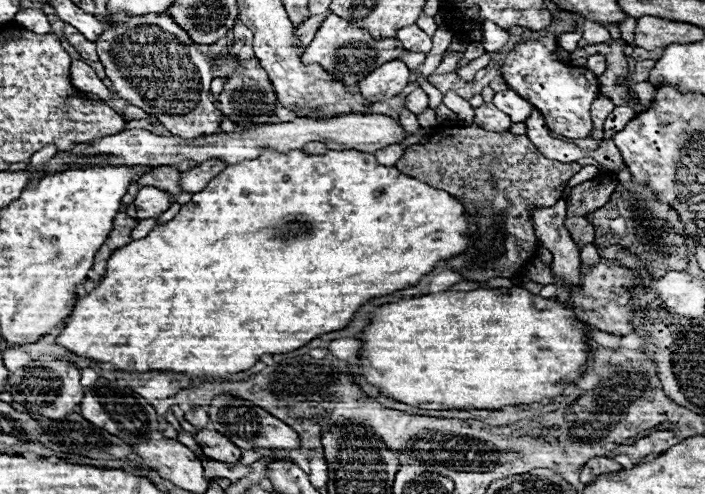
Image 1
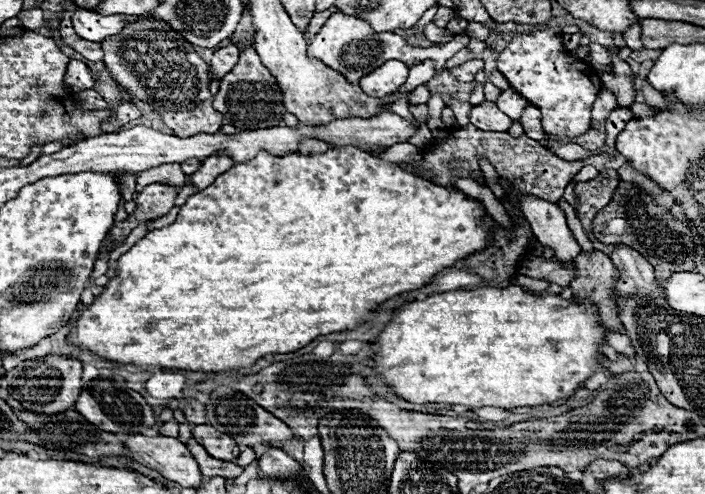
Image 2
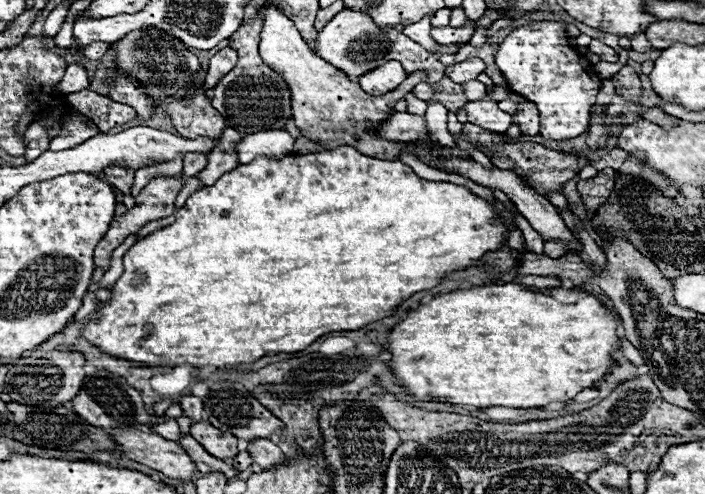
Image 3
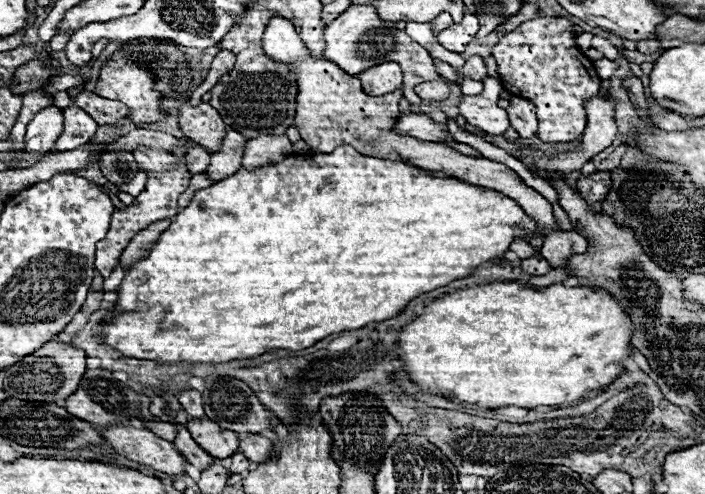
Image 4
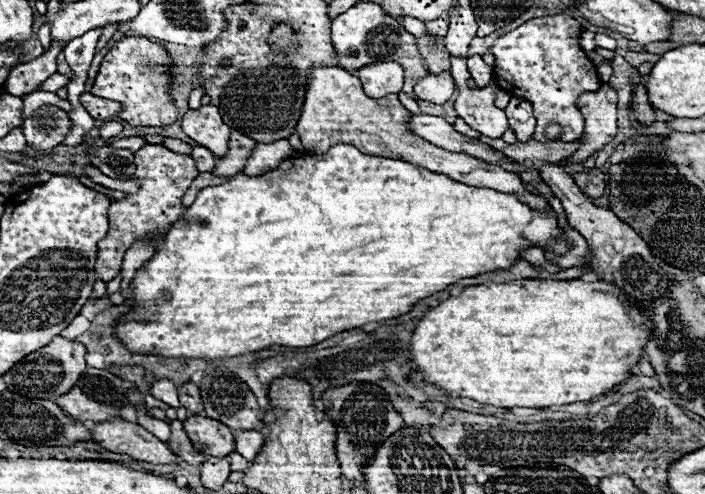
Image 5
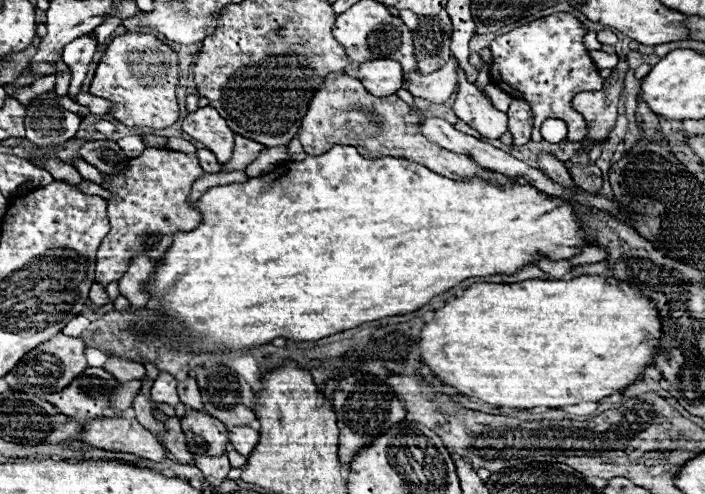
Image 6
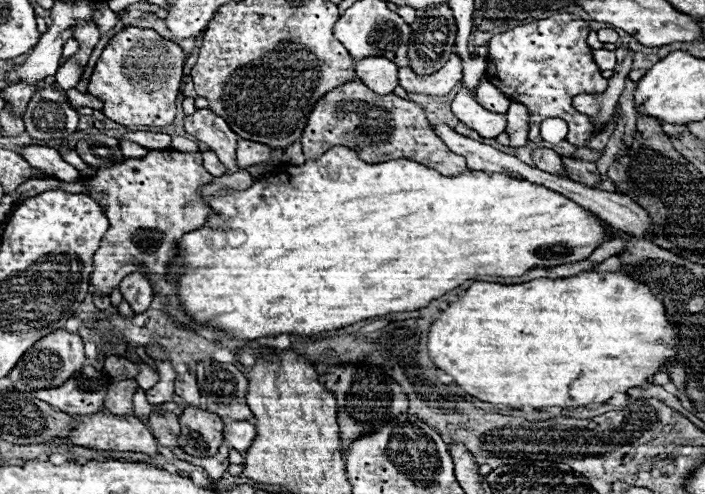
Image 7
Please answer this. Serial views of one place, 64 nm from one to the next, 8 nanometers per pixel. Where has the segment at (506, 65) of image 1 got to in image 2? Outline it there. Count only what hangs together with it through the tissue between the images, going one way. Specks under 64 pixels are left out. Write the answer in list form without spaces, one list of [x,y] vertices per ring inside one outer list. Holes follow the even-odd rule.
[[[540,28],[516,34],[498,54],[496,64],[510,88],[540,108],[542,128],[548,138],[576,138],[590,128],[590,110],[602,90],[602,82],[590,64],[574,58],[564,48],[562,30]]]

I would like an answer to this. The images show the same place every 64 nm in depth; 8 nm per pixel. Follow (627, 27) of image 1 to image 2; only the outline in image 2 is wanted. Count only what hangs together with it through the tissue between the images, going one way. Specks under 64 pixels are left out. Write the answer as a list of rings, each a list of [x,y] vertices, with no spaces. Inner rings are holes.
[[[634,24],[634,26],[630,26],[630,28],[624,32],[624,40],[626,40],[628,48],[632,48],[632,50],[642,50],[642,48],[644,48],[640,34],[642,34],[640,24]]]

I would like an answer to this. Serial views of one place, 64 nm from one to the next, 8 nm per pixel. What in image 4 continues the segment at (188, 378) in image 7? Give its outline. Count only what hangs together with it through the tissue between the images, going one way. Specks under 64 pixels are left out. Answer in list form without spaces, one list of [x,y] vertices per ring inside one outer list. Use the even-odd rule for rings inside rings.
[[[186,388],[180,392],[178,396],[182,408],[192,416],[192,418],[202,418],[204,416],[204,410],[202,410],[202,398],[200,398],[200,392],[194,390],[194,388]]]

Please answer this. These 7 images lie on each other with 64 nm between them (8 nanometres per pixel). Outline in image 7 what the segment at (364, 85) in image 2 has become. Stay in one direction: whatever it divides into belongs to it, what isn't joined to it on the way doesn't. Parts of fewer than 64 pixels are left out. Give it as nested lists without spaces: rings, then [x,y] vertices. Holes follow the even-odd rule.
[[[368,56],[358,60],[356,76],[378,94],[390,94],[398,86],[398,66],[384,56]]]

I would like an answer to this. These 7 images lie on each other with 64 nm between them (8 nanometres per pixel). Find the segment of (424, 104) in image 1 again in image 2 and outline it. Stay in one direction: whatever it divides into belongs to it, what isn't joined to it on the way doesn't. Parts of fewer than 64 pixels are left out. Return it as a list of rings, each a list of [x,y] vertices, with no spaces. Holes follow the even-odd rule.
[[[424,84],[418,86],[416,90],[412,90],[410,96],[408,96],[408,100],[410,100],[412,104],[426,104],[428,98],[430,98],[430,90],[428,90]]]

